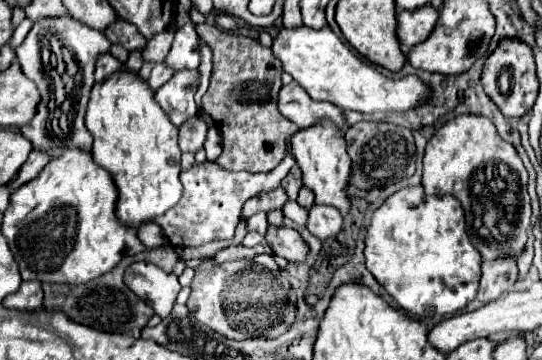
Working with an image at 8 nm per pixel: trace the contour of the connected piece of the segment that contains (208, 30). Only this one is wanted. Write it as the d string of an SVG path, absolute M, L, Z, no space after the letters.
M199 24L199 34L205 38L213 52L213 74L203 108L215 120L223 134L223 152L217 164L223 170L239 172L269 172L285 156L285 140L297 132L293 122L283 118L277 110L277 94L281 90L281 62L273 56L271 48L261 46L247 36L221 32L211 24Z

